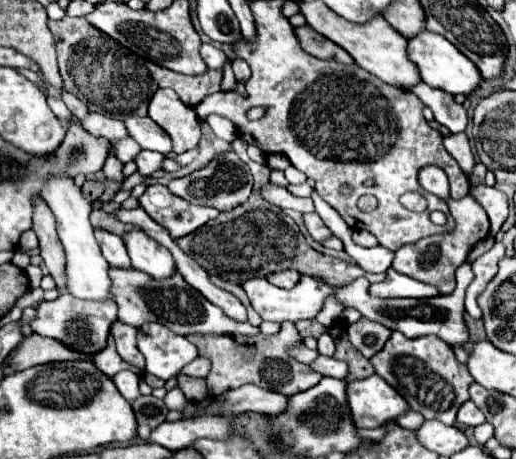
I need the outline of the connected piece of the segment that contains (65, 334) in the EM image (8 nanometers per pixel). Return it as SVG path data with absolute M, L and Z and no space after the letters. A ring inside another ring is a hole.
M63 292L53 302L41 302L35 310L37 310L37 316L29 322L35 334L59 340L69 348L87 356L97 354L107 346L109 324L117 320L117 304L113 300L79 300L67 292Z

